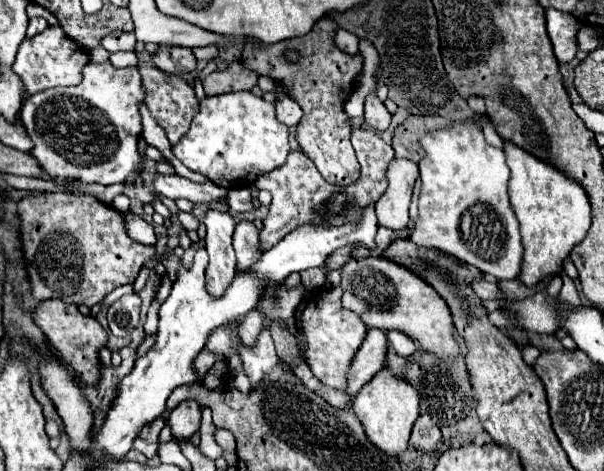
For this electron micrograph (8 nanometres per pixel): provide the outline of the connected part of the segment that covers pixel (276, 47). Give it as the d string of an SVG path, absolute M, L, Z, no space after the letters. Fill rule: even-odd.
M323 16L317 20L313 30L305 36L275 42L275 44L263 44L259 40L249 40L243 46L241 62L265 76L271 76L273 80L283 80L289 88L291 98L301 106L303 118L297 126L297 140L303 152L311 156L317 170L323 174L325 180L331 184L347 186L353 184L359 178L359 162L355 158L353 146L351 146L351 126L349 118L343 112L345 100L353 92L353 78L363 68L363 56L349 56L341 52L335 46L335 34L337 24L331 16ZM287 48L297 48L301 58L299 62L291 64L285 58Z

